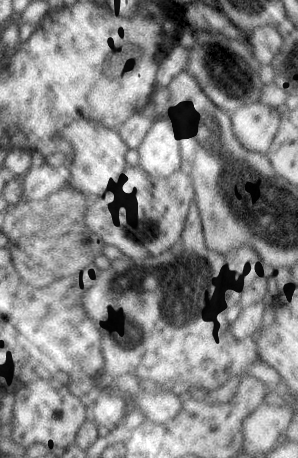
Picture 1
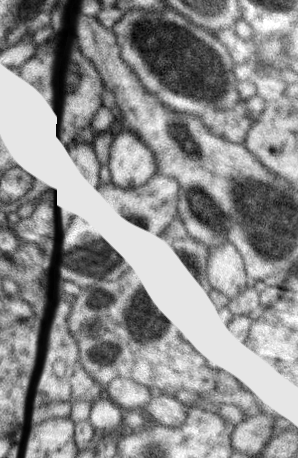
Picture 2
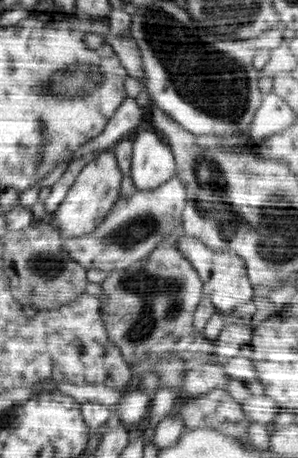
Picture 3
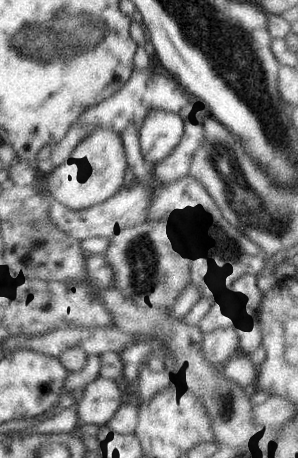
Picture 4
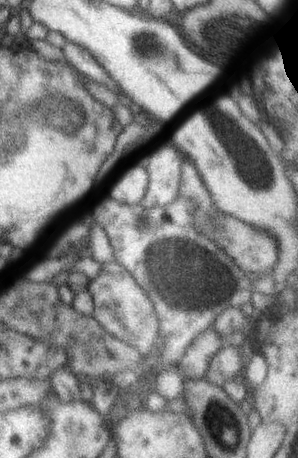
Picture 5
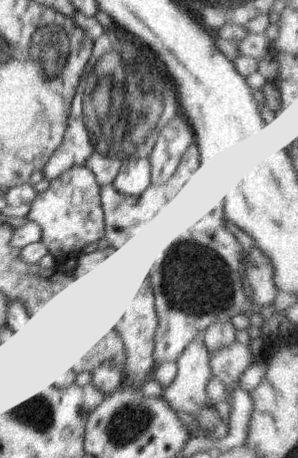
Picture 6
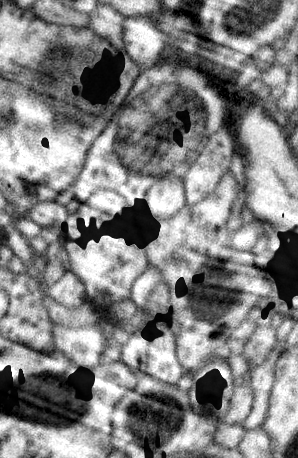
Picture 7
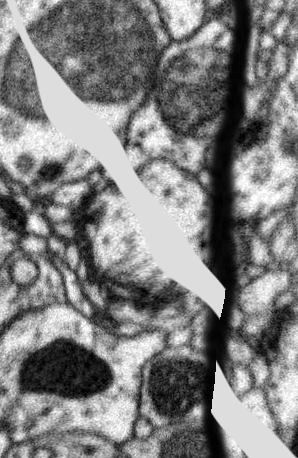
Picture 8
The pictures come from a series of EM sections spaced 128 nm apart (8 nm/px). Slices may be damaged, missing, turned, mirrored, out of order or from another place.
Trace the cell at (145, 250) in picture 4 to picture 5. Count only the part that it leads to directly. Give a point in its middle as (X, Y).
(122, 309)

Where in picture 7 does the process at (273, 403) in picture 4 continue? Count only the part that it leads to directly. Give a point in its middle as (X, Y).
(256, 446)

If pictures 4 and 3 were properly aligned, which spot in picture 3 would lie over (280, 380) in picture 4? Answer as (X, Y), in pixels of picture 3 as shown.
(292, 409)

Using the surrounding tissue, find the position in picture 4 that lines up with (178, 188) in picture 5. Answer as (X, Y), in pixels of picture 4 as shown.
(213, 155)

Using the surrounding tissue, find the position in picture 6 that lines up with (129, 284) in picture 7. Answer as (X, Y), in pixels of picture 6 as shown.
(90, 251)

